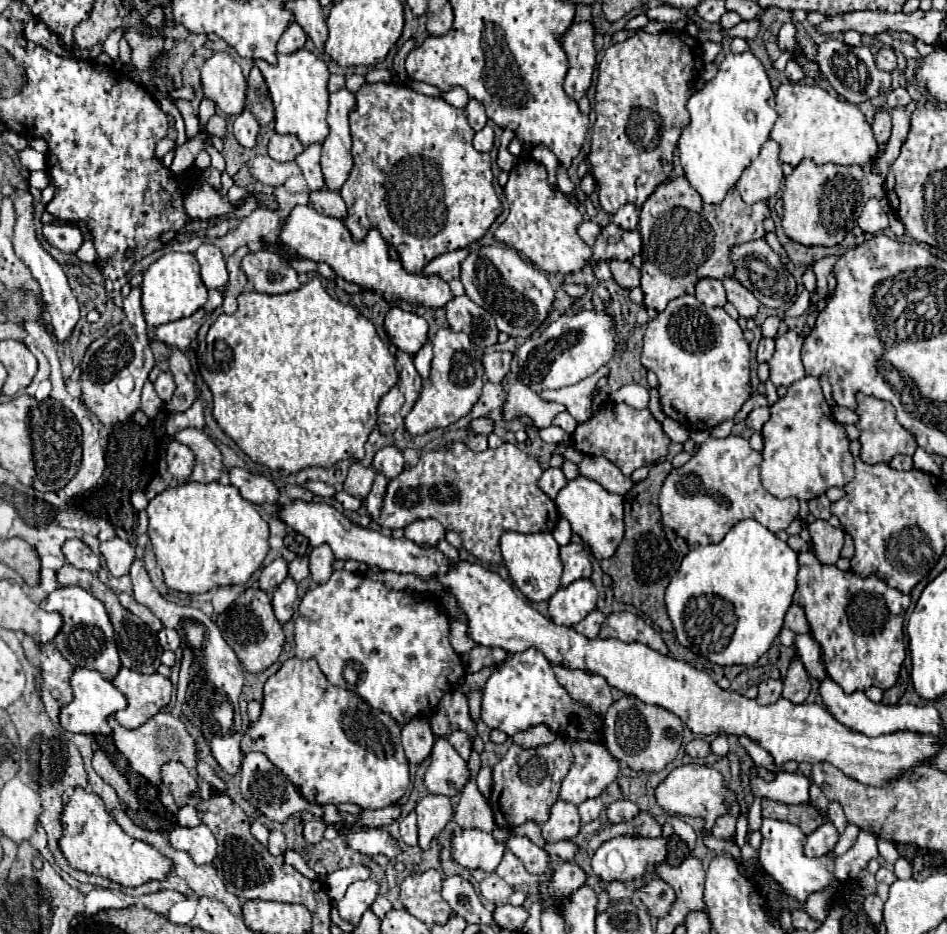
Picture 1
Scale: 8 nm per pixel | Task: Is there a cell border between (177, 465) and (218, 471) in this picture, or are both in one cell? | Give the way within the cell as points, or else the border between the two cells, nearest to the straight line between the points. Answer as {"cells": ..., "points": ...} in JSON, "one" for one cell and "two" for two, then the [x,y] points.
{"cells":"two","points":[[173,439],[178,441],[178,443],[187,445],[196,456],[193,473],[187,482]]}

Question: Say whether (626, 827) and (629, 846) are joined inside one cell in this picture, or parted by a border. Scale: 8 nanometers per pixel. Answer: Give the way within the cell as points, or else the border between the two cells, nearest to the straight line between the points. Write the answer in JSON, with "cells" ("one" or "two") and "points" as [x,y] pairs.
{"cells":"two","points":[[591,856],[593,856],[604,841],[620,835],[649,838],[662,836]]}

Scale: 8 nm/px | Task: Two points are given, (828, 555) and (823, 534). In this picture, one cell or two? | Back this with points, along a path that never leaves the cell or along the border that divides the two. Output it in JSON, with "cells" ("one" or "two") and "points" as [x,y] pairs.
{"cells":"one","points":[[821,548]]}

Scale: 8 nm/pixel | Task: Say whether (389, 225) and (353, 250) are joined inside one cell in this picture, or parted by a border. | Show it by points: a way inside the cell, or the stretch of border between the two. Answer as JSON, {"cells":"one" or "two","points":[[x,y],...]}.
{"cells":"two","points":[[343,220],[354,241],[361,241],[372,227],[379,229],[382,237],[392,245],[394,255],[398,256],[402,267],[408,273],[417,273]]}

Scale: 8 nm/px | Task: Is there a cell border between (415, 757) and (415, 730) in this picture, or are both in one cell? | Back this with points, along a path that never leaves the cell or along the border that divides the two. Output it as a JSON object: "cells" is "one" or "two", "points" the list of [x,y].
{"cells":"one","points":[[415,744]]}

